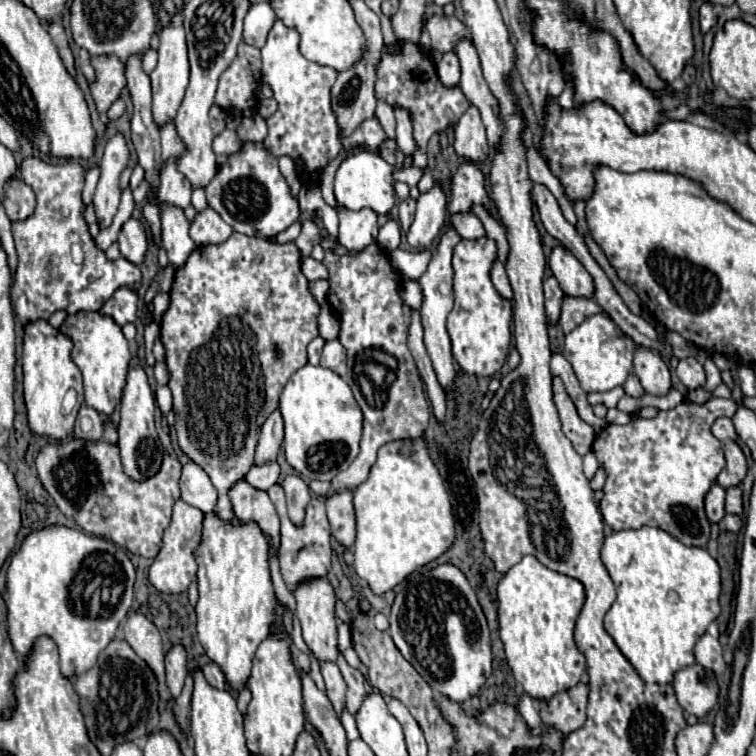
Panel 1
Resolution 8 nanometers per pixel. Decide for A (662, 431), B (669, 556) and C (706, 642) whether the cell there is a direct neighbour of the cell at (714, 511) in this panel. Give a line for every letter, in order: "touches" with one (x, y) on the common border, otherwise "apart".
A: touches (704, 506)
B: apart
C: apart

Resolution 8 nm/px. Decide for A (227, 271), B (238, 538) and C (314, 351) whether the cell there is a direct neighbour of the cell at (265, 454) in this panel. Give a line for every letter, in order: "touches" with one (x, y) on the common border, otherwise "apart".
A: touches (259, 436)
B: apart
C: apart

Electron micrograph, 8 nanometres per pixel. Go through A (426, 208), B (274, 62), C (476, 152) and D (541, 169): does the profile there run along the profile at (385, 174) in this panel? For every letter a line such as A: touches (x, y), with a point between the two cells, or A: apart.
A: apart
B: touches (365, 150)
C: apart
D: apart

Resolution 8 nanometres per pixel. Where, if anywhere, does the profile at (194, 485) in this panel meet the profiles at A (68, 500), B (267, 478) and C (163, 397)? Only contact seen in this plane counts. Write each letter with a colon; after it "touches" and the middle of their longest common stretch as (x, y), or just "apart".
A: touches (179, 481)
B: apart
C: apart

